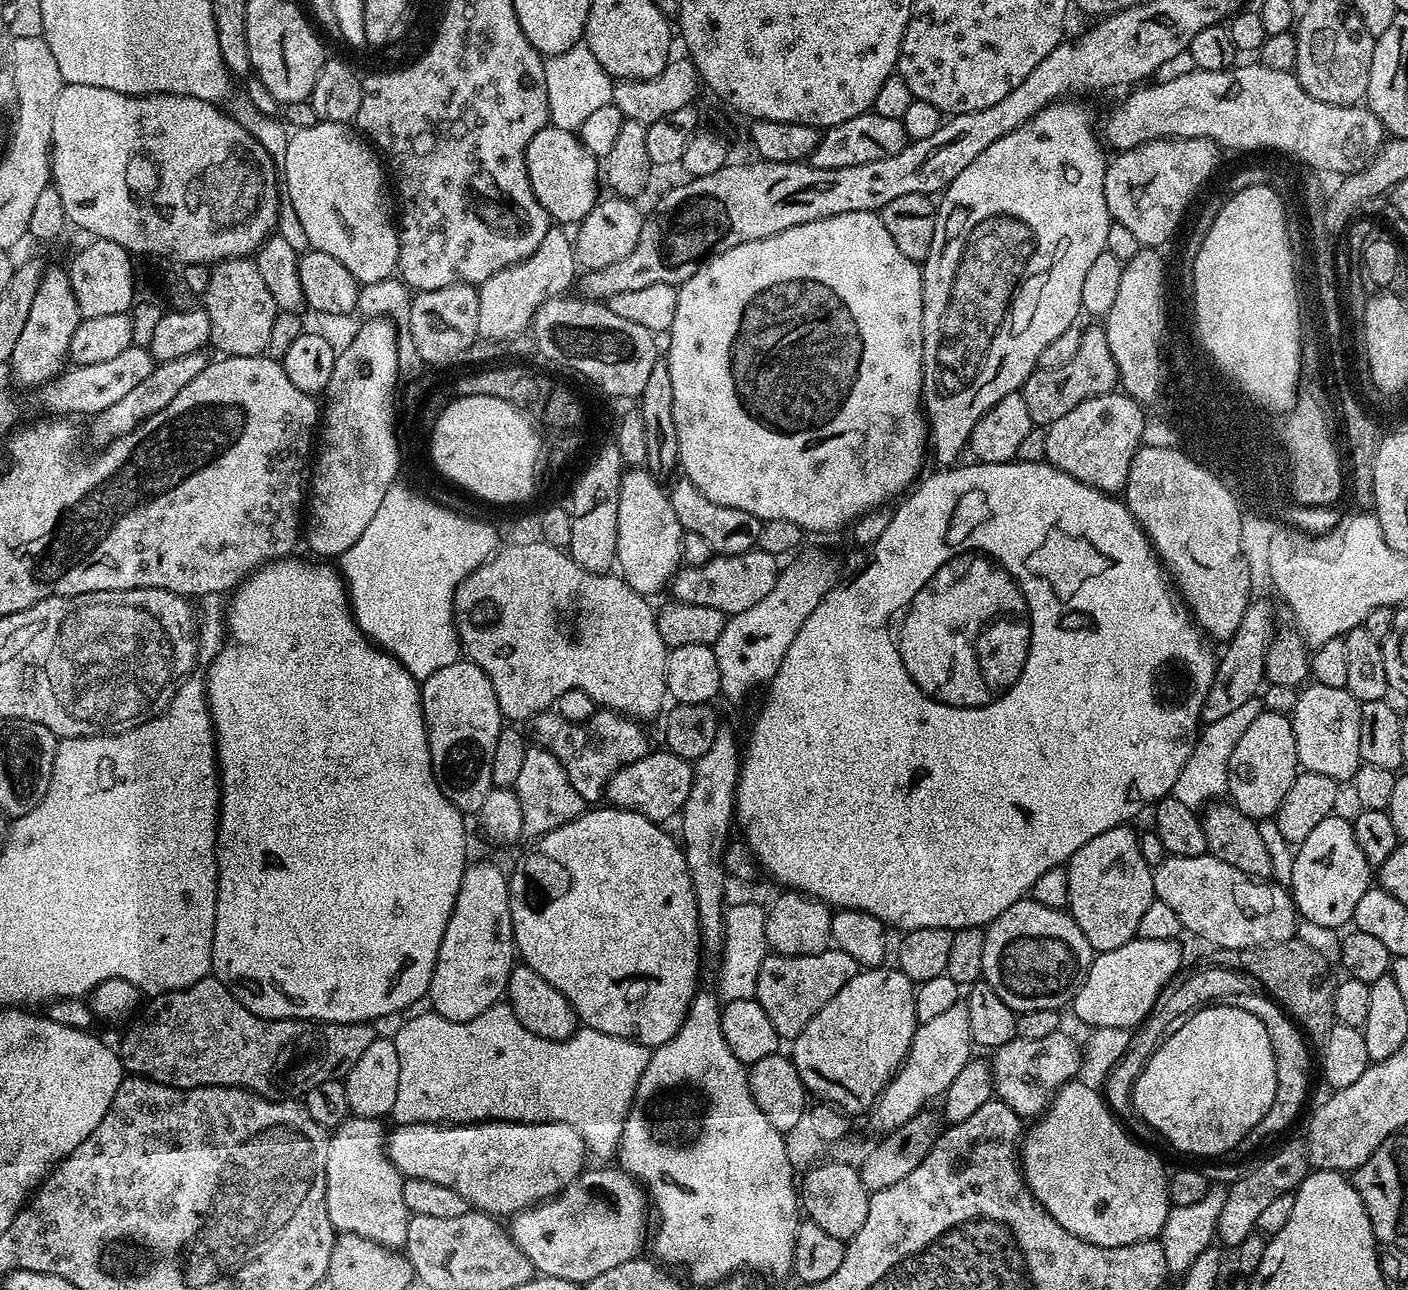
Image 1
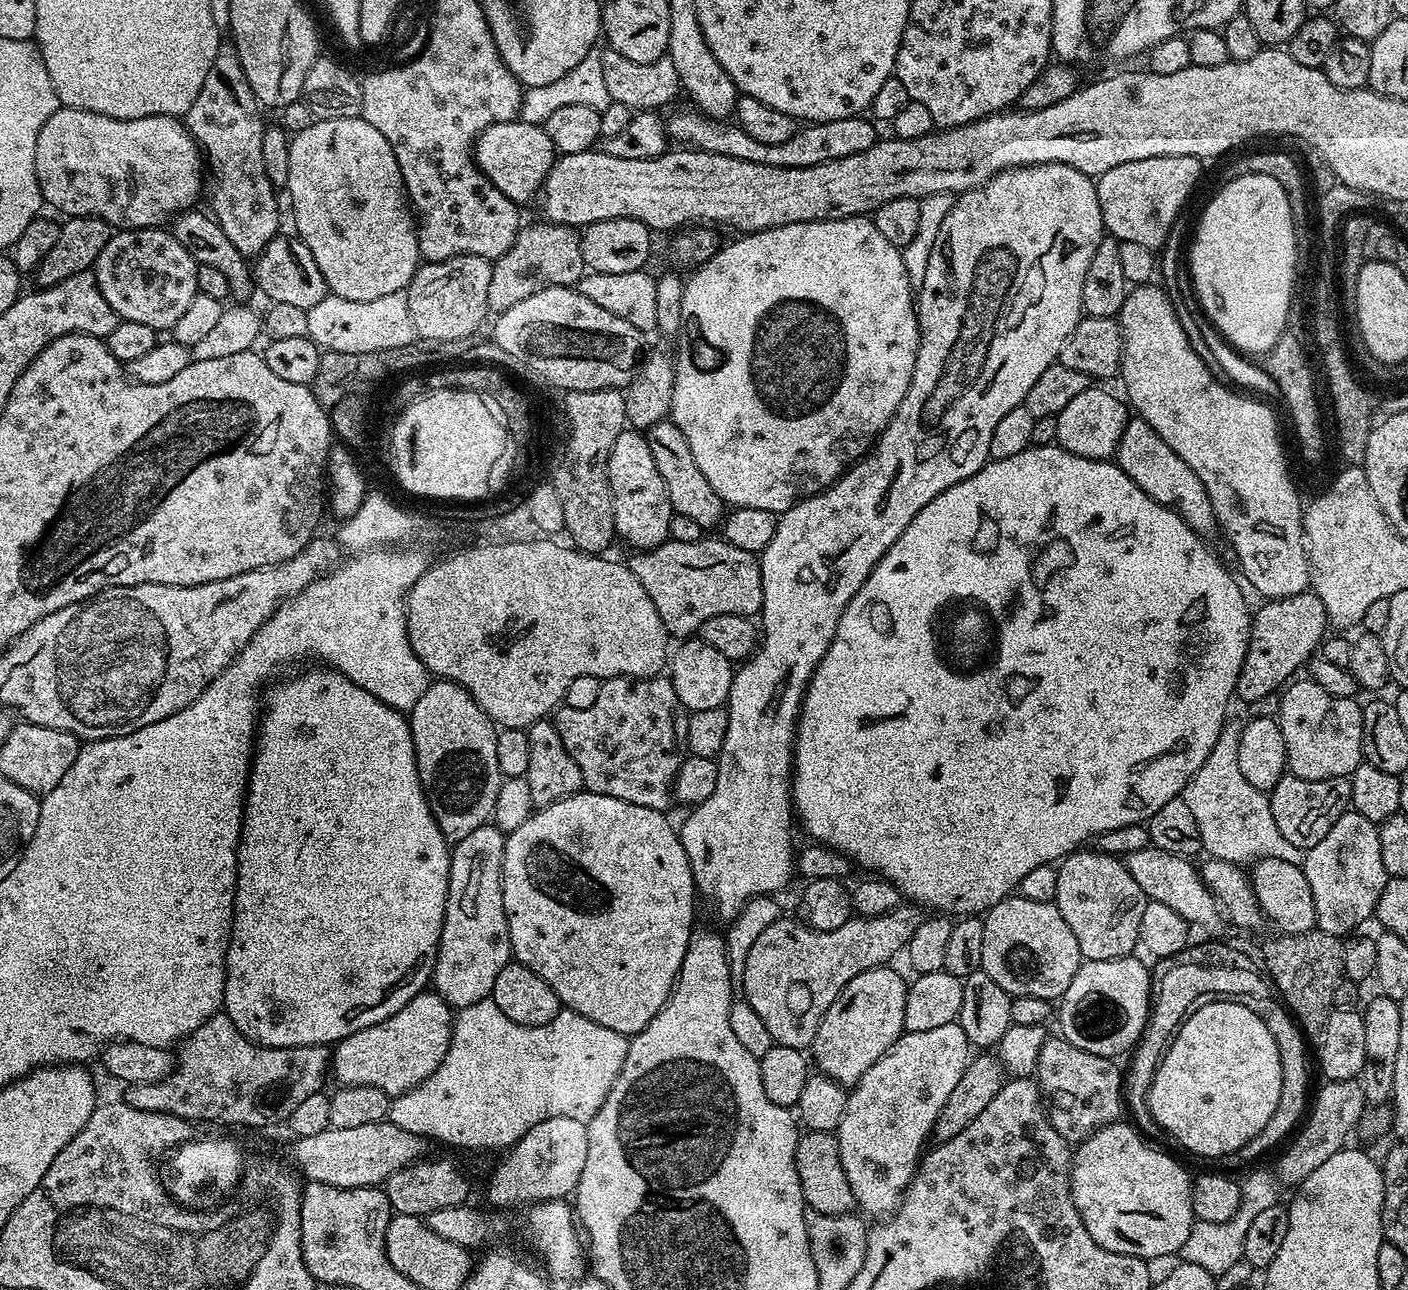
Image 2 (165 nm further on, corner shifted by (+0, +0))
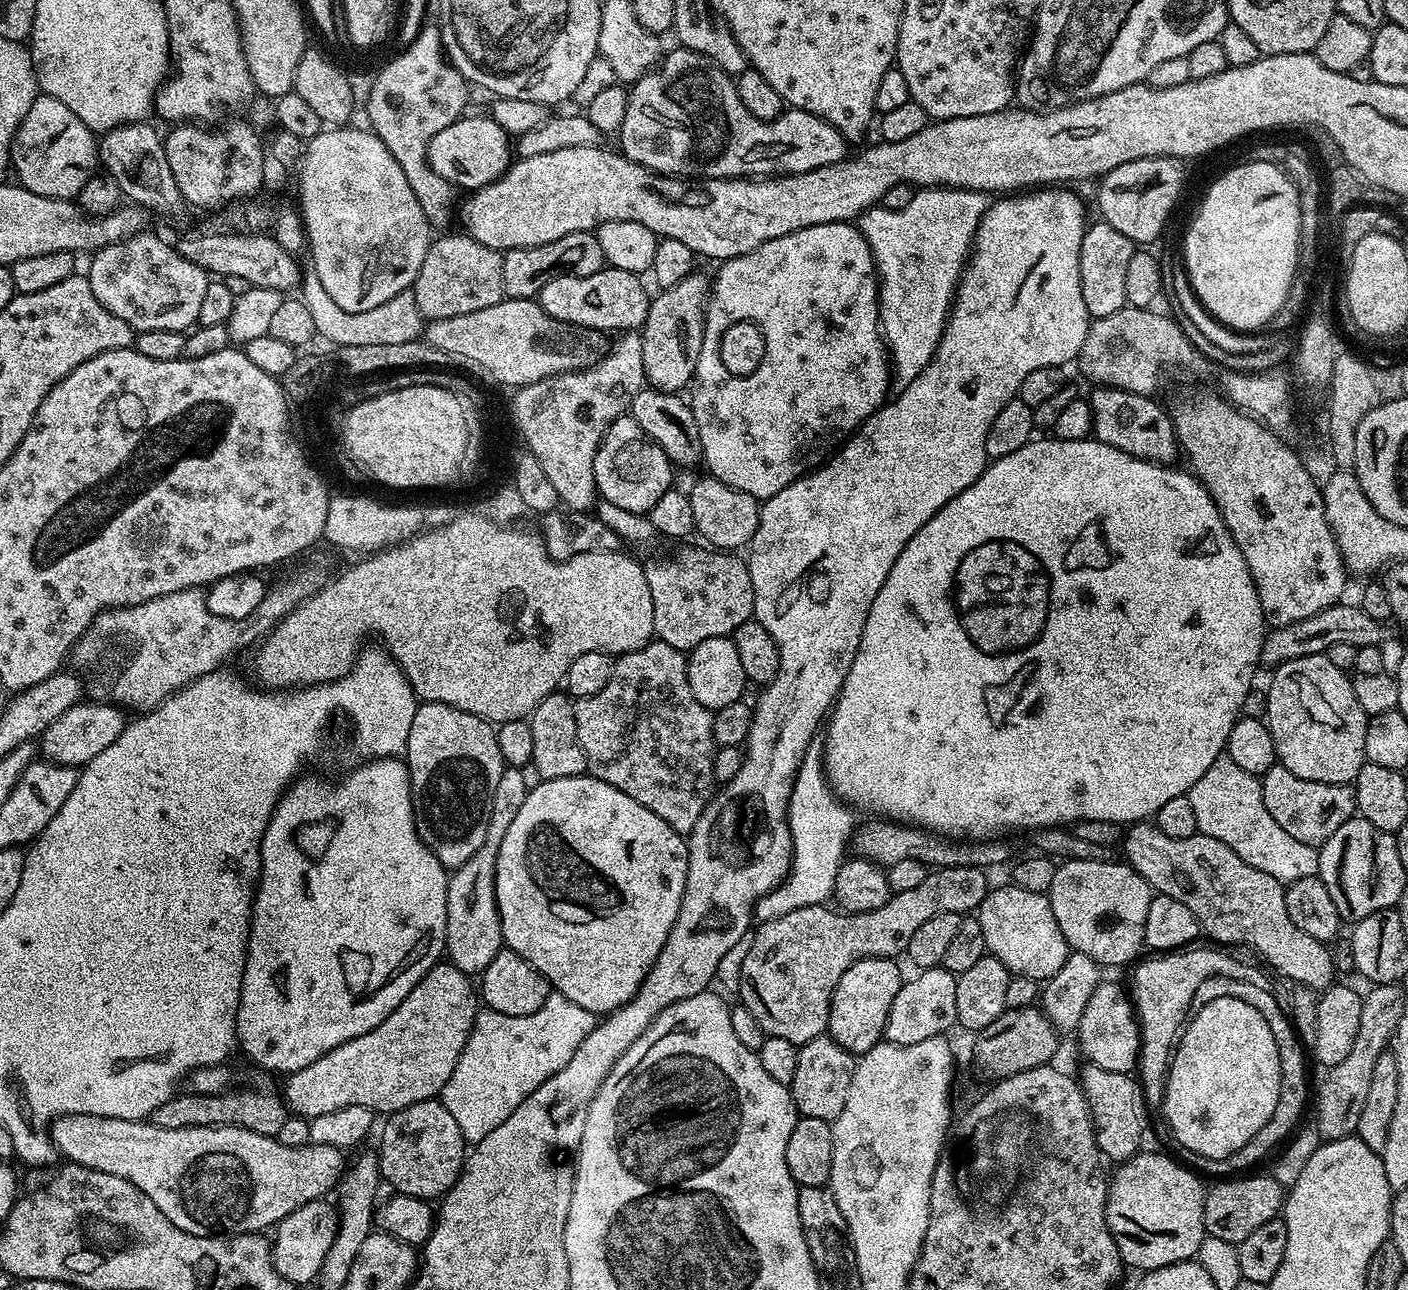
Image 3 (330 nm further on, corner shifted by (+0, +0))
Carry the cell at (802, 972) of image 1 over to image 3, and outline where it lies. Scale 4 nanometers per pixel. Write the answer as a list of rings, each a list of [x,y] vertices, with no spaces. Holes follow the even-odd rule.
[[[954,866],[953,868],[937,868],[929,871],[928,876],[918,882],[914,890],[902,890],[895,893],[886,902],[886,906],[878,906],[878,910],[869,912],[847,913],[828,908],[824,904],[806,906],[798,910],[790,910],[790,914],[782,914],[782,918],[765,920],[751,933],[750,951],[742,962],[740,975],[739,1003],[745,1004],[758,1018],[758,1026],[768,1036],[786,1038],[786,1042],[802,1045],[814,1038],[825,1035],[828,1026],[828,1015],[832,1005],[832,995],[838,986],[838,978],[854,966],[854,962],[864,960],[867,956],[886,956],[896,958],[907,953],[910,938],[934,914],[972,914],[979,909],[990,890],[989,873],[974,866]]]

